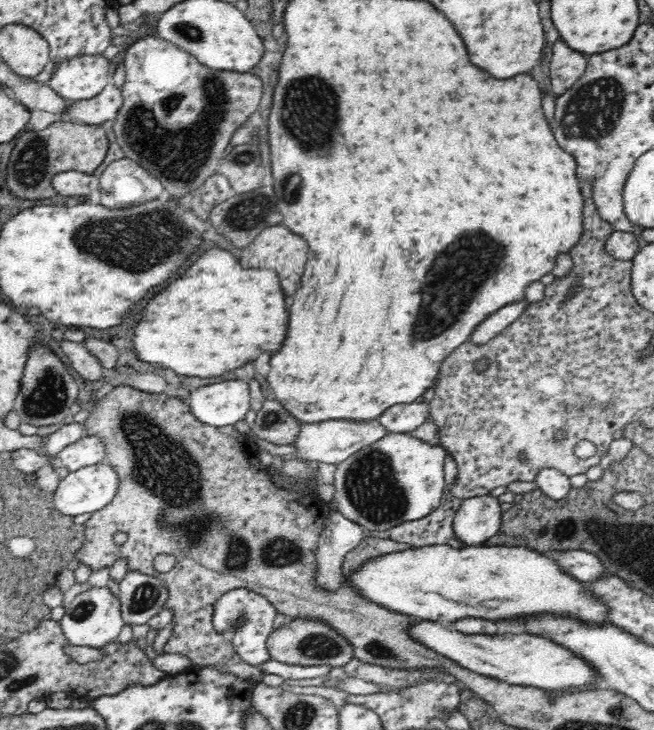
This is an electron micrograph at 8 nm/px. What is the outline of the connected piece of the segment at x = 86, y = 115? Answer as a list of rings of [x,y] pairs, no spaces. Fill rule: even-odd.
[[[111,83],[92,100],[74,101],[64,120],[74,124],[101,125],[108,120],[115,121],[123,104],[121,89]]]

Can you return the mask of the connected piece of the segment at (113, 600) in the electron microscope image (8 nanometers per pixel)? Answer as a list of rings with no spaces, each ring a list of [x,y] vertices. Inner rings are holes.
[[[94,586],[76,596],[68,605],[66,616],[61,619],[62,629],[66,637],[73,642],[74,647],[86,646],[98,649],[110,641],[118,639],[124,626],[122,613],[122,597],[108,586]]]

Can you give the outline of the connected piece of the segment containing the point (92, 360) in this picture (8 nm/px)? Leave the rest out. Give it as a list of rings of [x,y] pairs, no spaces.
[[[68,340],[60,341],[62,350],[68,356],[72,368],[78,376],[88,380],[88,382],[96,382],[100,378],[106,377],[107,371],[104,370],[100,361],[88,350],[85,343],[76,343]]]

